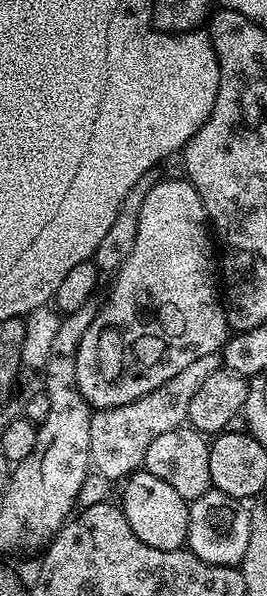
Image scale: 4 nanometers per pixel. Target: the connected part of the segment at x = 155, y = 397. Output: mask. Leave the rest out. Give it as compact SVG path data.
M219 354L198 357L194 365L186 365L182 373L174 373L166 385L158 385L146 397L138 397L138 401L130 401L130 405L117 407L101 407L93 410L90 421L90 453L92 467L100 470L108 479L127 480L134 471L144 466L146 449L162 433L170 433L170 429L185 426L190 401L199 387L205 383L210 373L221 370L222 359Z

